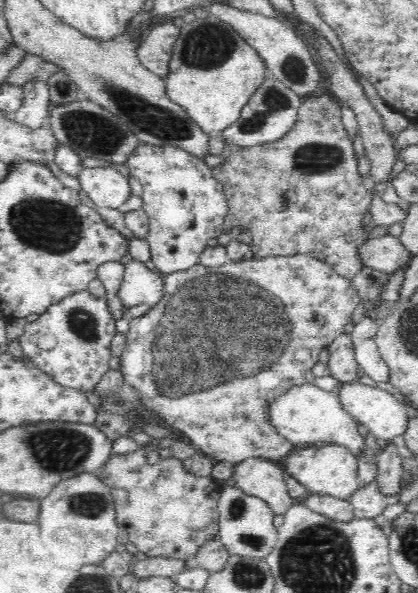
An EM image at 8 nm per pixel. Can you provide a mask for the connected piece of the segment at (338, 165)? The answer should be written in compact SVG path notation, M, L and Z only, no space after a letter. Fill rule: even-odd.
M329 95L307 96L301 101L292 128L286 131L284 136L281 136L278 140L248 148L228 146L223 148L221 155L224 157L224 163L213 168L213 176L222 187L227 204L227 213L224 215L222 224L223 231L227 232L231 225L237 225L250 232L249 252L254 259L270 255L306 253L328 263L335 271L349 279L365 265L362 257L360 257L359 248L368 240L370 228L366 228L366 222L364 222L366 216L364 214L371 206L372 190L368 190L364 186L364 182L362 182L362 174L358 170L358 158L356 158L356 152L352 149L353 138L341 118L341 105L340 101L331 98Z

